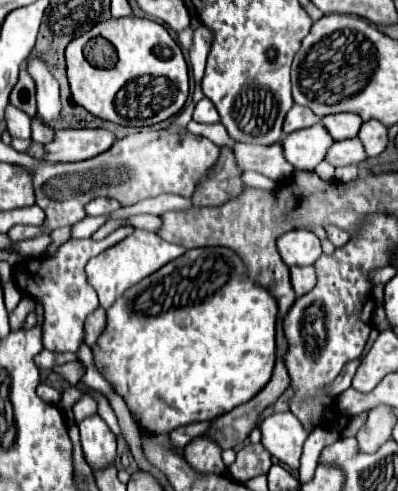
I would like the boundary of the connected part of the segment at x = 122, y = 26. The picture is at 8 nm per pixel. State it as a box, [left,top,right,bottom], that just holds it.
[65,18,189,126]

